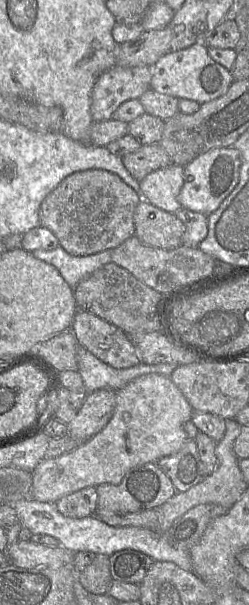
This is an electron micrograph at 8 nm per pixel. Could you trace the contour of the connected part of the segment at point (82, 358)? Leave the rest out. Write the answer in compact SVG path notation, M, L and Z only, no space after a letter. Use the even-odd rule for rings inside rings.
M77 346L77 371L82 377L87 393L100 389L119 390L132 380L146 374L161 374L170 377L178 364L160 363L144 364L117 369L97 359L87 349Z

